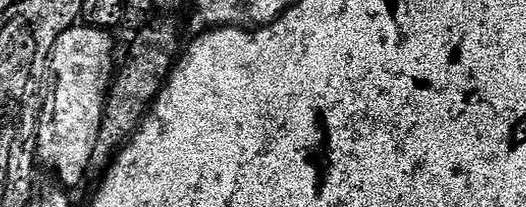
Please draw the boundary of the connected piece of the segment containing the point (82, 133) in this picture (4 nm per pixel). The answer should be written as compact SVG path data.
M80 23L58 35L58 43L51 53L50 69L56 72L56 98L52 97L50 108L41 114L35 136L35 156L37 162L55 171L63 188L71 189L86 179L88 163L98 140L98 133L103 123L104 108L113 85L114 66L112 67L111 32L103 28L89 28Z

